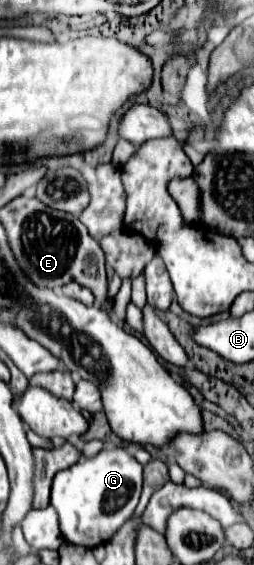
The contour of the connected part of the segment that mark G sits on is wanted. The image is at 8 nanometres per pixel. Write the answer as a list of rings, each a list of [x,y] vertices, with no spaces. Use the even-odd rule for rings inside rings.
[[[123,447],[101,449],[91,459],[81,459],[55,475],[51,505],[59,513],[61,533],[73,545],[97,547],[113,537],[131,517],[141,493],[141,463]]]

